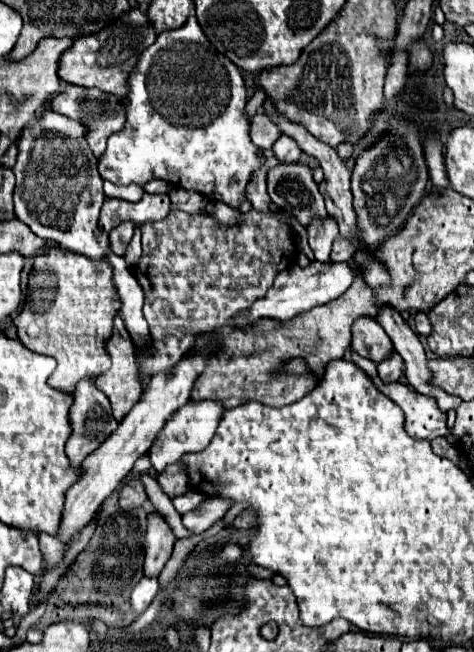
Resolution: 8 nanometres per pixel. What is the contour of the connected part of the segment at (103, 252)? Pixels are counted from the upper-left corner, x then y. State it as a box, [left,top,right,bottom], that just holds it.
[13,104,149,364]

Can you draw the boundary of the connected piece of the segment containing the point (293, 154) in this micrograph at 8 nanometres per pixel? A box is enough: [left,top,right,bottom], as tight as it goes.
[273,136,301,162]

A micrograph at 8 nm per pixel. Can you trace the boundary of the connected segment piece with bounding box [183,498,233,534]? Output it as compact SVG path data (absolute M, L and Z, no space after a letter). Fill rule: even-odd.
M207 498L199 508L183 514L183 524L193 534L201 534L219 522L231 506L233 502L229 502L229 498Z

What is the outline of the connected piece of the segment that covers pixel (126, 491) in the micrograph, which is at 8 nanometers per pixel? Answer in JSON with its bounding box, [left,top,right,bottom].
[119,478,147,510]

